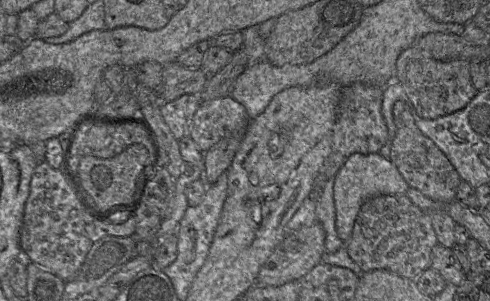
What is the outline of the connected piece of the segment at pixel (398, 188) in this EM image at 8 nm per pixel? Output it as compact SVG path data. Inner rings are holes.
M355 153L349 156L336 174L334 182L335 225L338 237L344 244L350 240L356 217L368 199L379 195L405 194L409 188L389 158L384 158L379 153Z

